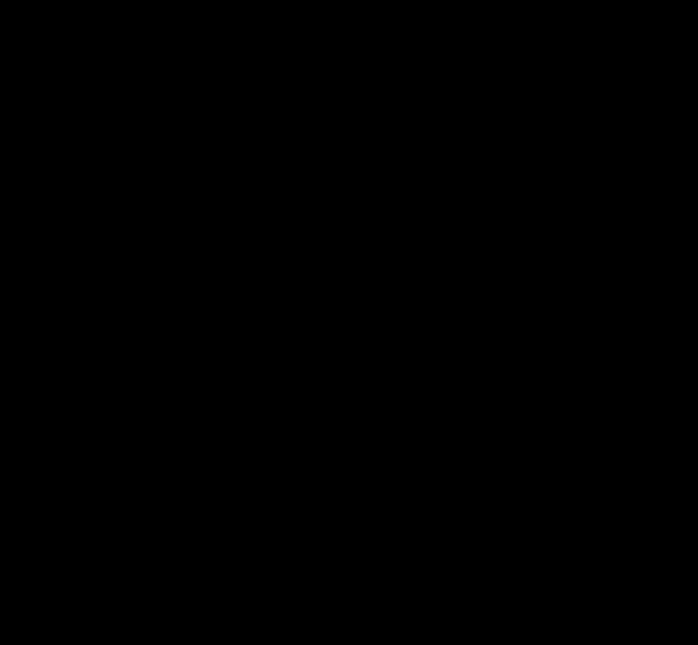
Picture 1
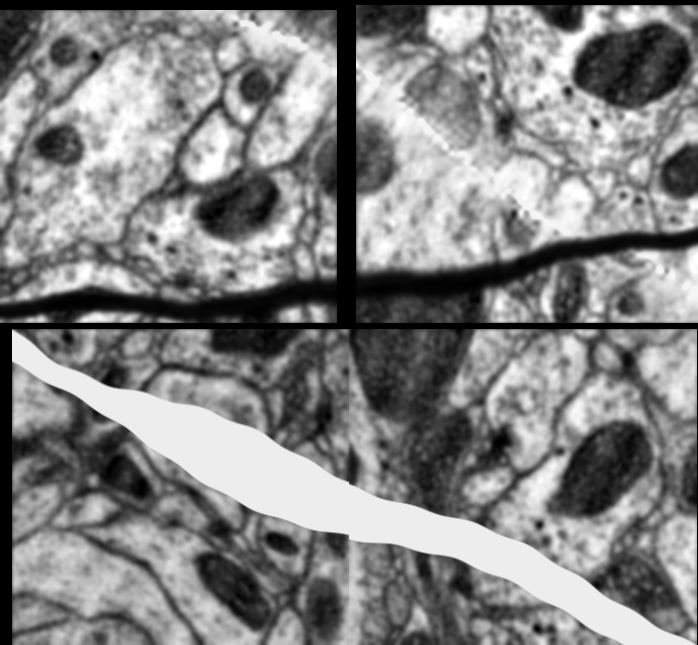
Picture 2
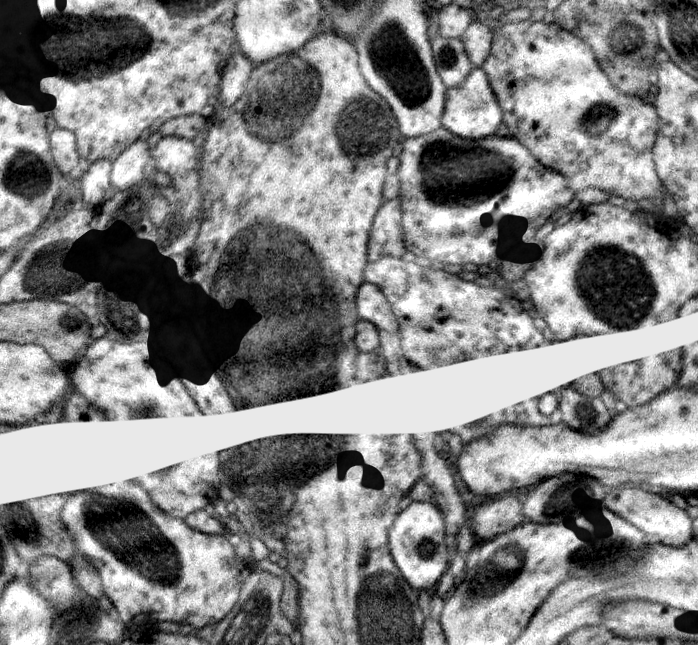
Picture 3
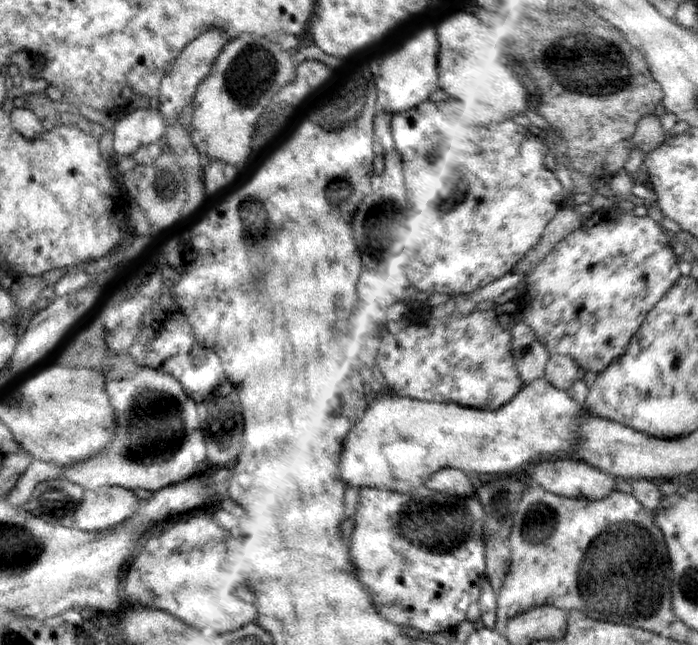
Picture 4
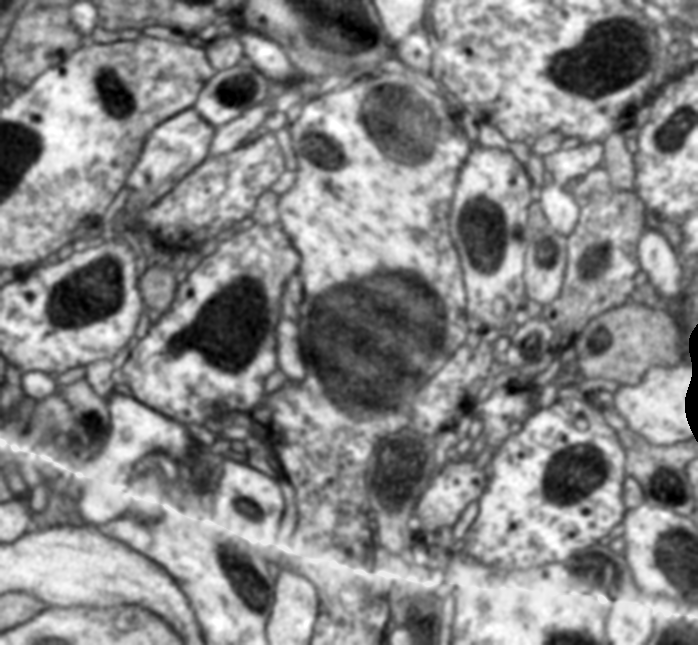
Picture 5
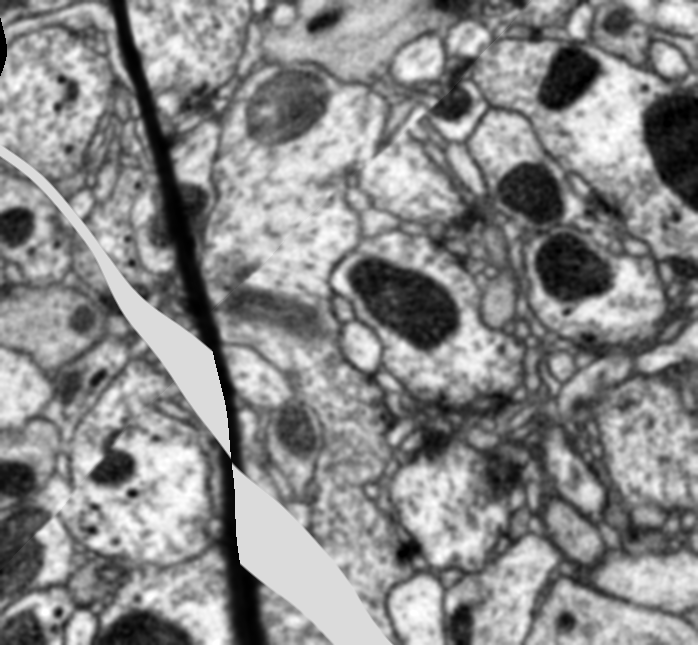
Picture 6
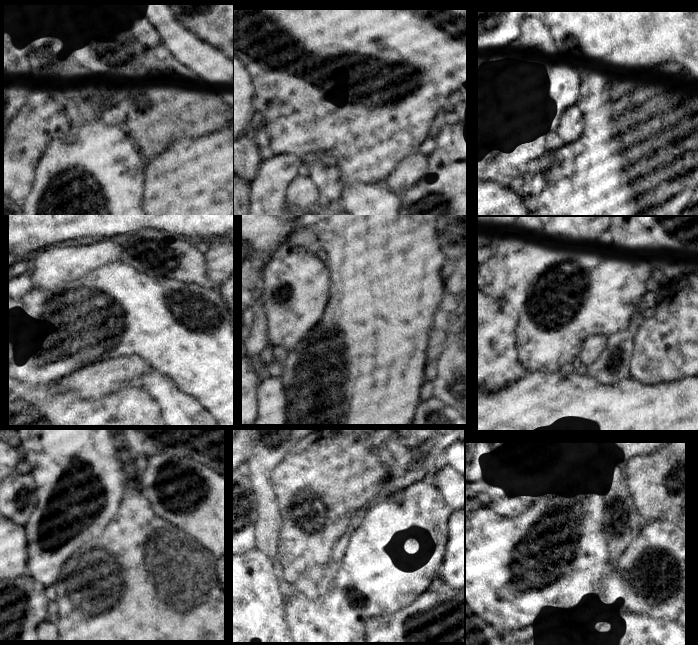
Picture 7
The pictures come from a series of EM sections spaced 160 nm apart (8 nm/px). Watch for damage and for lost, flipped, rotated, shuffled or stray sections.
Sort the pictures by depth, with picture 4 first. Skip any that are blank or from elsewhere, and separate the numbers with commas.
4, 7, 3, 2, 5, 6

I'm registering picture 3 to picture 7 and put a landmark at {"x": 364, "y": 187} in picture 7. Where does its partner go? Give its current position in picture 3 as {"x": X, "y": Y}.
{"x": 99, "y": 153}

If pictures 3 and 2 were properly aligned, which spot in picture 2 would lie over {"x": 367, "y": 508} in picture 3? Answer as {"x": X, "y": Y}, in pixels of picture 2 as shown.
{"x": 354, "y": 460}

